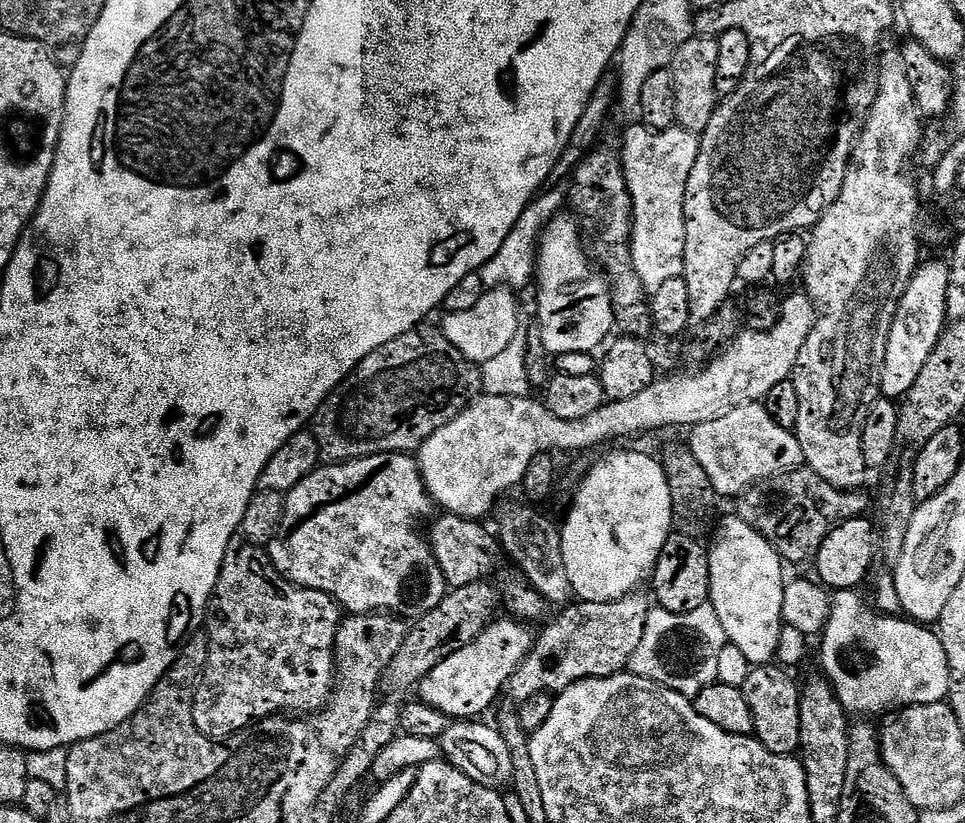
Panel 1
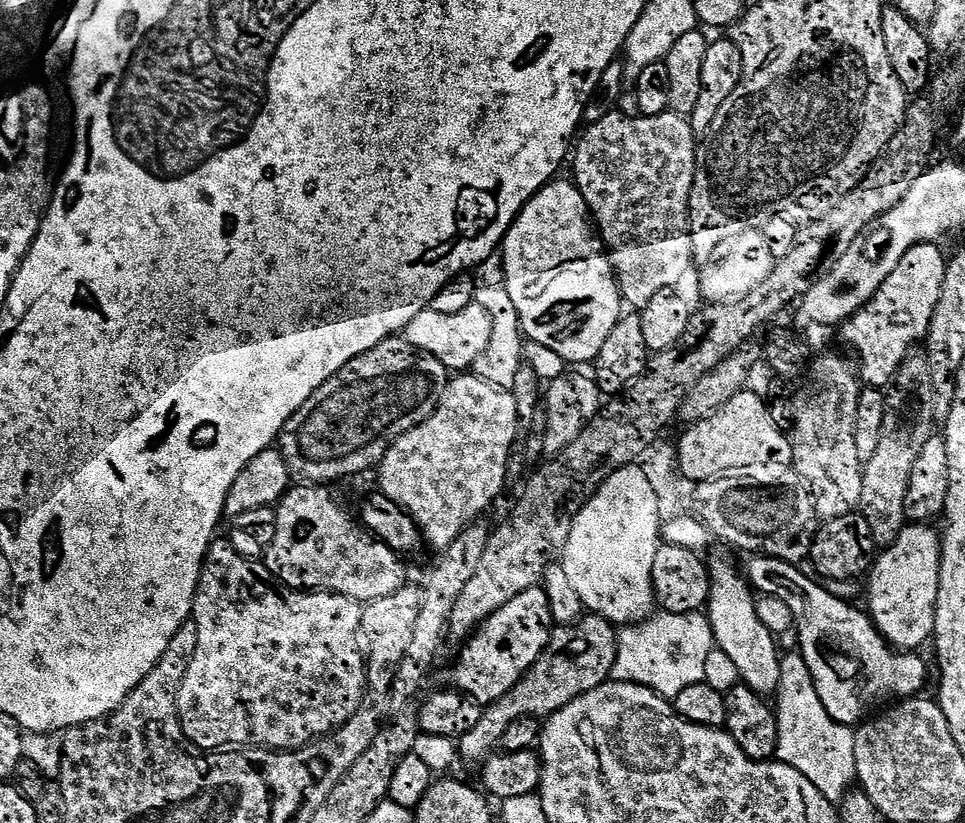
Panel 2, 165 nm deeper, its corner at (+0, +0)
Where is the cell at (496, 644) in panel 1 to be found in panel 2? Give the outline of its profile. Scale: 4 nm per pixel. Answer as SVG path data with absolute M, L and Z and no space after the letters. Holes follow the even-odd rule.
M537 586L518 594L506 606L502 606L484 621L482 627L471 637L472 645L453 670L456 679L455 691L462 692L481 706L493 704L520 682L538 658L548 649L552 640L554 621L551 614L550 598L543 587Z

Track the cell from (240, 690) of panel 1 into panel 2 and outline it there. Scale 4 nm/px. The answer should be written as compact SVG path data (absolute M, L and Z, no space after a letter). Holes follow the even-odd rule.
M223 538L217 539L204 561L191 619L196 625L196 657L176 699L182 730L205 752L233 746L294 752L327 738L342 727L366 699L368 669L362 651L362 608L349 596L297 590L280 583L267 563L247 560Z

